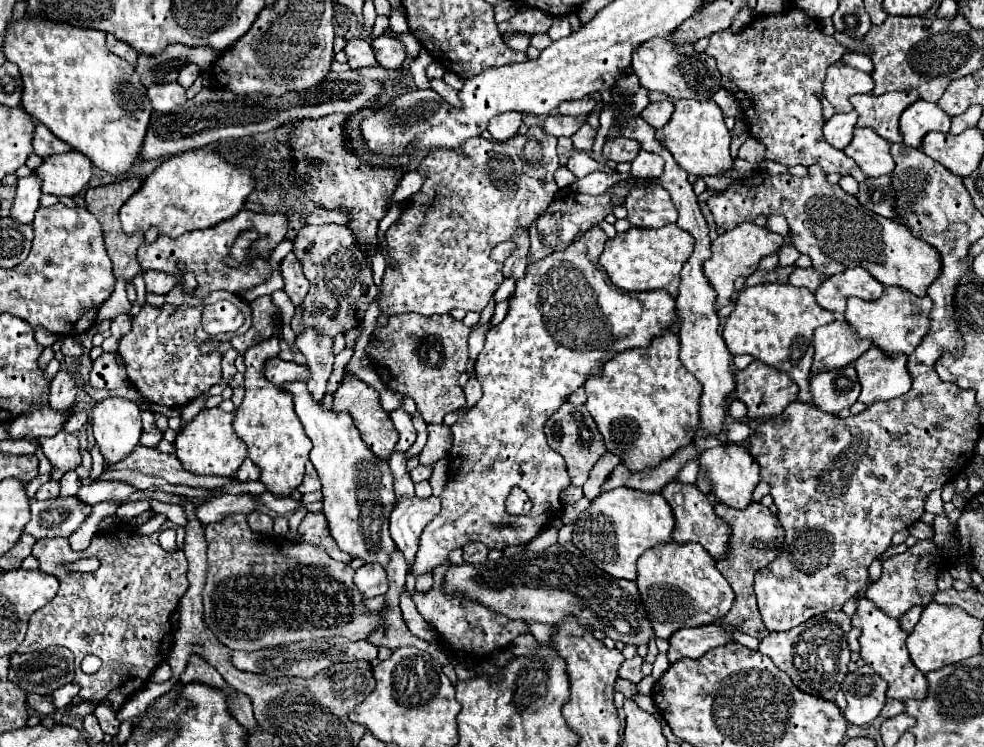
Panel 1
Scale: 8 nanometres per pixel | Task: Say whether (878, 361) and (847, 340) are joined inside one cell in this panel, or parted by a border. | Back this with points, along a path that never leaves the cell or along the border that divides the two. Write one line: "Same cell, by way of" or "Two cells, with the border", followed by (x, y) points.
Two cells, with the border (854, 363), (857, 361), (857, 358), (861, 357), (861, 354), (864, 354), (867, 350), (869, 350), (869, 348), (871, 348), (871, 346), (874, 345)

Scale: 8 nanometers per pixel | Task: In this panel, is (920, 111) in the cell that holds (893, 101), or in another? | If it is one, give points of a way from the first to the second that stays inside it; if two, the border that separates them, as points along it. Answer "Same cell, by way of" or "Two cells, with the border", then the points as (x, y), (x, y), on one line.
Two cells, with the border (903, 143), (903, 137), (899, 130), (901, 114), (909, 106), (917, 102), (917, 100), (921, 99)

